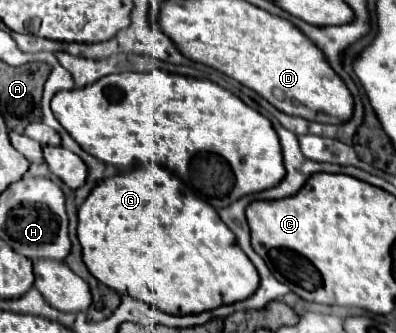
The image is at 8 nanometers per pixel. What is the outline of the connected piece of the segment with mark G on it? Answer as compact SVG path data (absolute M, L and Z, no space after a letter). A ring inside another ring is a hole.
M142 164L140 168L134 168L130 172L120 172L112 178L104 178L100 180L94 190L90 192L90 196L84 200L84 204L78 208L78 240L82 244L82 252L84 252L84 264L88 266L88 270L92 272L94 278L98 278L102 284L106 284L108 288L116 290L116 292L126 292L132 298L144 300L152 306L156 306L162 312L168 314L194 314L194 312L206 312L212 308L218 308L222 304L232 304L236 300L244 300L248 296L252 296L258 288L258 274L254 264L248 260L248 256L240 250L240 246L236 246L236 238L234 234L228 230L228 226L224 226L224 222L220 220L220 216L216 214L216 210L206 204L204 200L200 200L198 196L192 194L192 190L188 190L188 186L184 186L184 182L180 182L180 178L176 178L170 170L158 166L158 164Z

